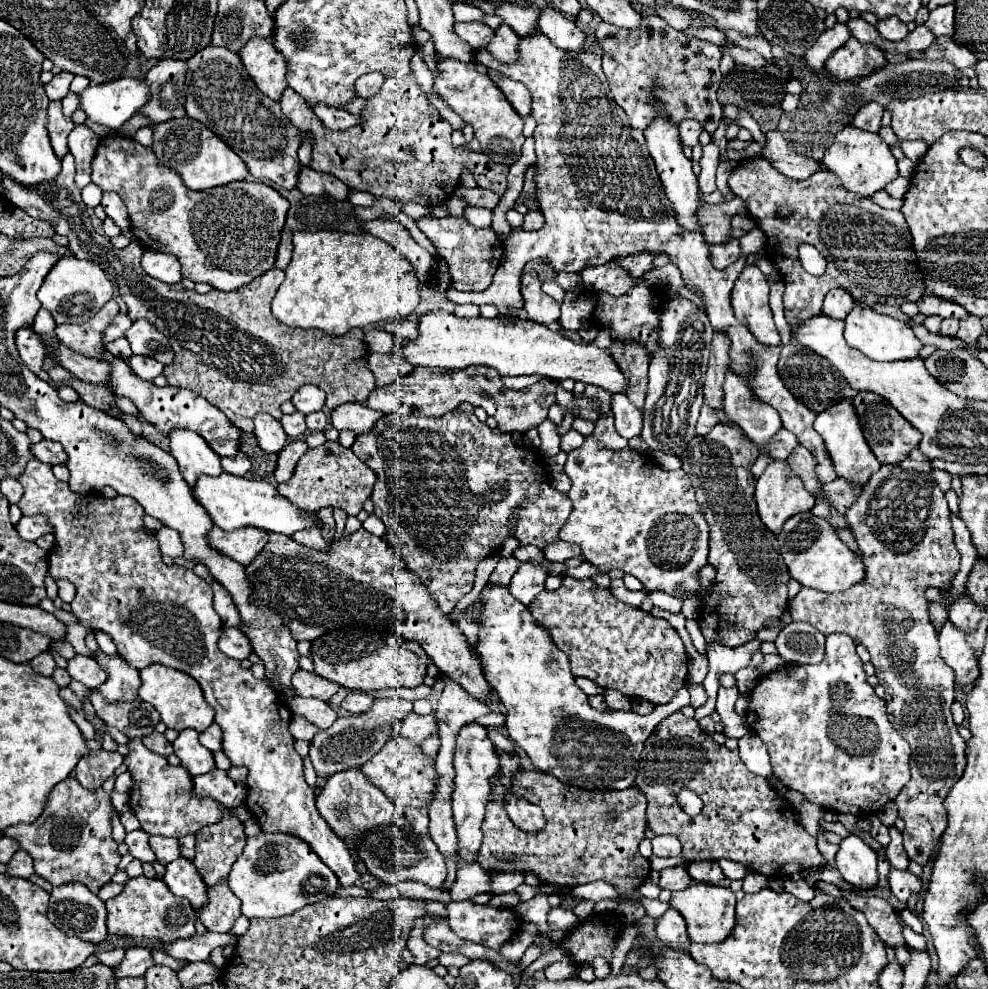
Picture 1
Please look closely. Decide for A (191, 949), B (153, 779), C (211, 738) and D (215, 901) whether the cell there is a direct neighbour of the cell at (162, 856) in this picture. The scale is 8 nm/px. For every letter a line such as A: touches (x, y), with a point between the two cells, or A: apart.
A: apart
B: touches (164, 836)
C: apart
D: apart

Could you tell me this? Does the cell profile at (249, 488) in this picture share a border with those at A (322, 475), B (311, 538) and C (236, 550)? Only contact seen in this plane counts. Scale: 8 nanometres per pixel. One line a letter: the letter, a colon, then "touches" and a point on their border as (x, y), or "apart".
A: touches (294, 503)
B: touches (303, 529)
C: touches (239, 528)

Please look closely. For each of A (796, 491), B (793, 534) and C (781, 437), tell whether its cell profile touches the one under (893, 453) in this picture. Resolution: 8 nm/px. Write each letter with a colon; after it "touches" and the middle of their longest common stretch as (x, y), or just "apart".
A: apart
B: apart
C: apart

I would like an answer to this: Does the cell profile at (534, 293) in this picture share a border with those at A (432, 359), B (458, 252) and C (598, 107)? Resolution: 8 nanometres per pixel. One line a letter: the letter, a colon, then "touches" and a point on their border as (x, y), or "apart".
A: touches (537, 322)
B: apart
C: touches (519, 289)

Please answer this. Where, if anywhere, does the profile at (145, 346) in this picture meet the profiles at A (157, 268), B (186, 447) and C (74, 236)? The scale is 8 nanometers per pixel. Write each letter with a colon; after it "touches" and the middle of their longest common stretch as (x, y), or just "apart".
A: apart
B: apart
C: touches (161, 333)

